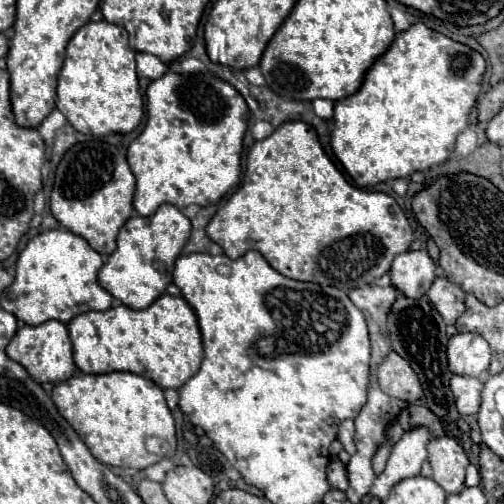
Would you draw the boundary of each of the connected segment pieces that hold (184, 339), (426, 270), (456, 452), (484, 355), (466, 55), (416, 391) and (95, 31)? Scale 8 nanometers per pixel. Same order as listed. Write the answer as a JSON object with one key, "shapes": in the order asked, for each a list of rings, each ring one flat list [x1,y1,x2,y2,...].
{"shapes":[[[161,295,141,311,125,305,107,311,85,311,73,317,67,329,73,343,73,361,87,375,129,371,155,381,163,389,179,389,199,371,203,359,197,317,183,297]],[[405,251,393,259,391,283,409,297,423,297,435,281,435,261,427,251]],[[443,435,439,439,429,441,427,453,433,469,433,481,441,485,447,493,453,495,461,493,465,489,463,481,465,481,465,469,469,465,469,459,461,443,457,443,457,439,449,435]],[[455,333,447,345,449,371,455,375,481,377,491,359,491,349,477,333]],[[423,23,411,25,407,31,397,33,387,53,365,73,365,81,357,93,335,101,335,129,331,133,335,157,359,187,373,187,383,181,409,177,415,171,427,171,443,163,453,153,457,135,467,129,483,73,485,59,477,51,427,29]],[[391,351,387,359,379,365,377,379,379,379,379,387,391,397,403,399,407,403,415,403,417,399,423,397,417,373,395,351]],[[109,21,99,23,85,23,69,41,65,63,59,73,57,85,57,109,67,117,67,121,79,133,93,133,93,135,109,135,109,133,131,133,143,118,143,97,139,93,137,73,135,73,135,51,129,47,127,31,119,25]]]}

